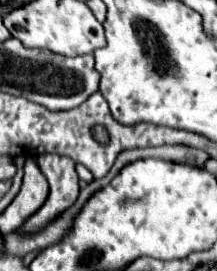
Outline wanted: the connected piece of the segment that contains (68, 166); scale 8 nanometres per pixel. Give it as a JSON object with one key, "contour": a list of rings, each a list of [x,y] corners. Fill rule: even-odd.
{"contour":[[[42,154],[36,158],[42,174],[49,184],[49,195],[42,206],[18,229],[20,234],[37,233],[41,231],[52,218],[56,218],[70,208],[80,192],[78,176],[74,170],[74,162],[70,158],[58,154]]]}

